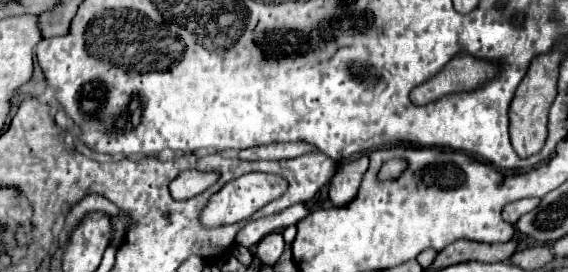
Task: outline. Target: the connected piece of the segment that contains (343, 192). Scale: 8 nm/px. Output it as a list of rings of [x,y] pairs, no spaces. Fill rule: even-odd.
[[[368,155],[338,165],[334,177],[330,179],[330,199],[336,207],[342,207],[356,197],[366,169],[368,169]]]

